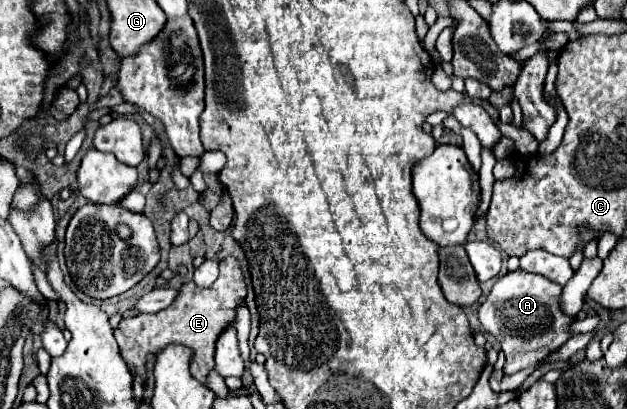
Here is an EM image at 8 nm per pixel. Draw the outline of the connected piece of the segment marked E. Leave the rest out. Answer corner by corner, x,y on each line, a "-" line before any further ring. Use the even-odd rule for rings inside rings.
226,257
220,263
220,277
216,279
214,285
202,289
198,285
184,283
170,307
164,311
152,313
152,315
136,315
122,319
118,329
114,331
114,337
120,347
120,355
124,361
132,367
138,369
142,377
146,377
144,363
148,353
158,353
162,351
168,343
182,343
194,351
194,359
190,363
192,375
206,385
208,373
214,369
214,351
216,351
216,339
222,335
222,331
236,321
236,309
244,303
246,299
246,281
244,273
240,269
240,263
236,257

